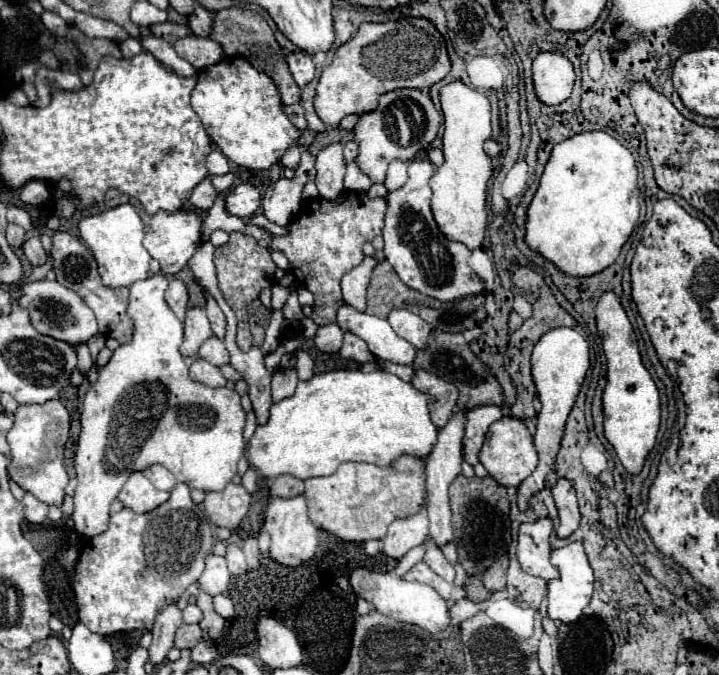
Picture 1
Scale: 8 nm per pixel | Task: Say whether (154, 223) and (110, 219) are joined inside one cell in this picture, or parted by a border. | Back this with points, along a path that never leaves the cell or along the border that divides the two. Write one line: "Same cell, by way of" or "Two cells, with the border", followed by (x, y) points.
Two cells, with the border (106, 209), (115, 208), (115, 206), (126, 203), (132, 204), (137, 209), (139, 216), (144, 222), (143, 246), (152, 256), (152, 259)

